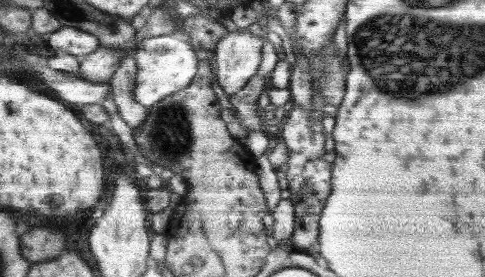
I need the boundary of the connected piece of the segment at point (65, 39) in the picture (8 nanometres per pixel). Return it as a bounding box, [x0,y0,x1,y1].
[47,27,100,58]

